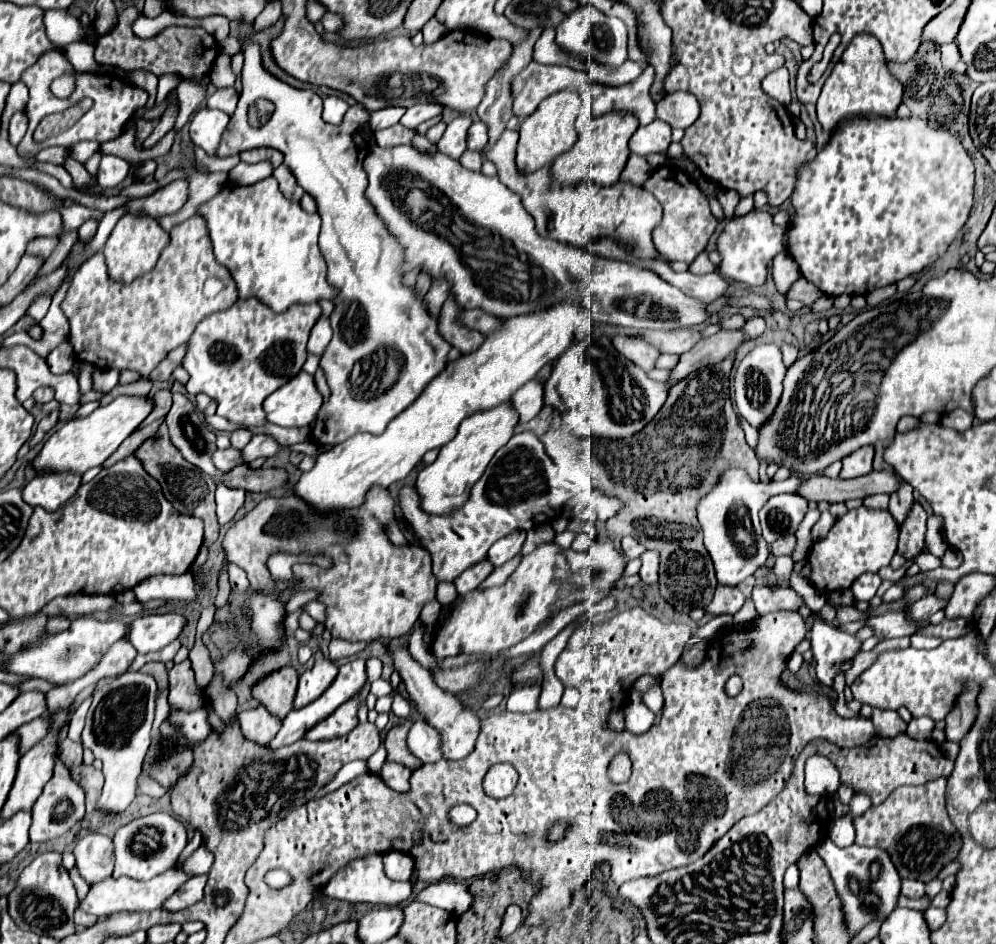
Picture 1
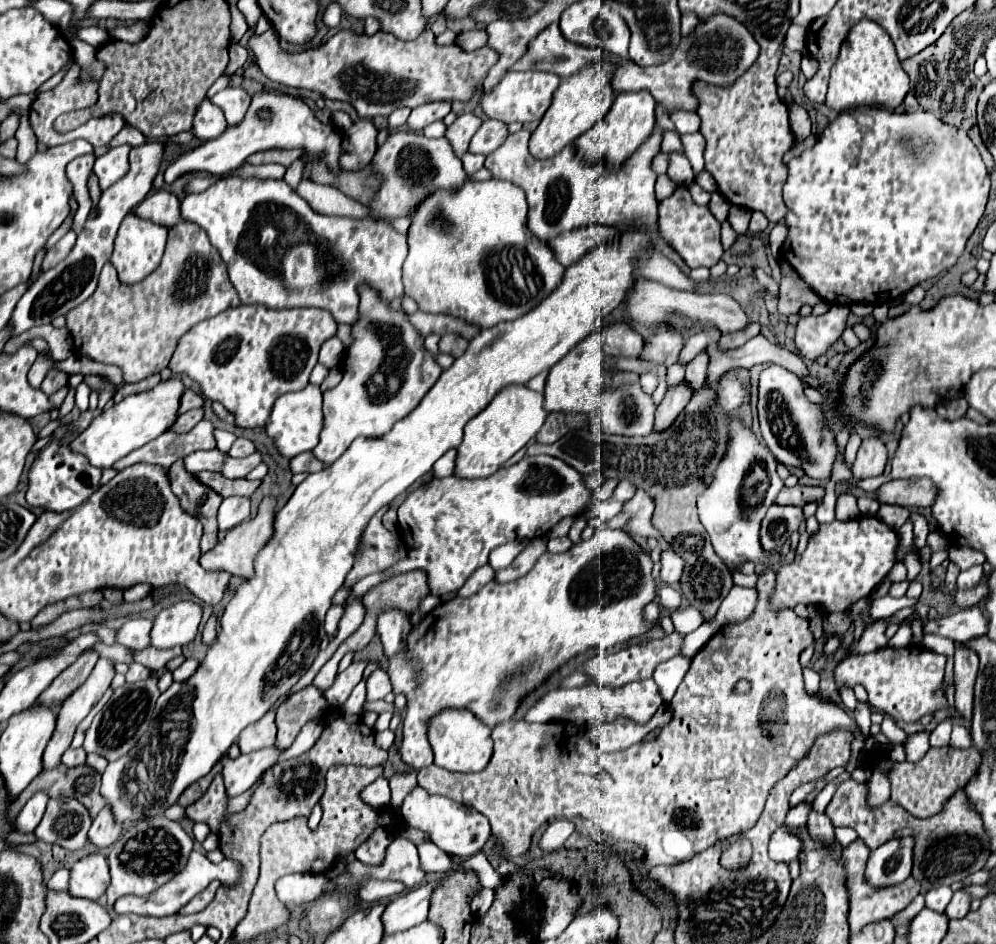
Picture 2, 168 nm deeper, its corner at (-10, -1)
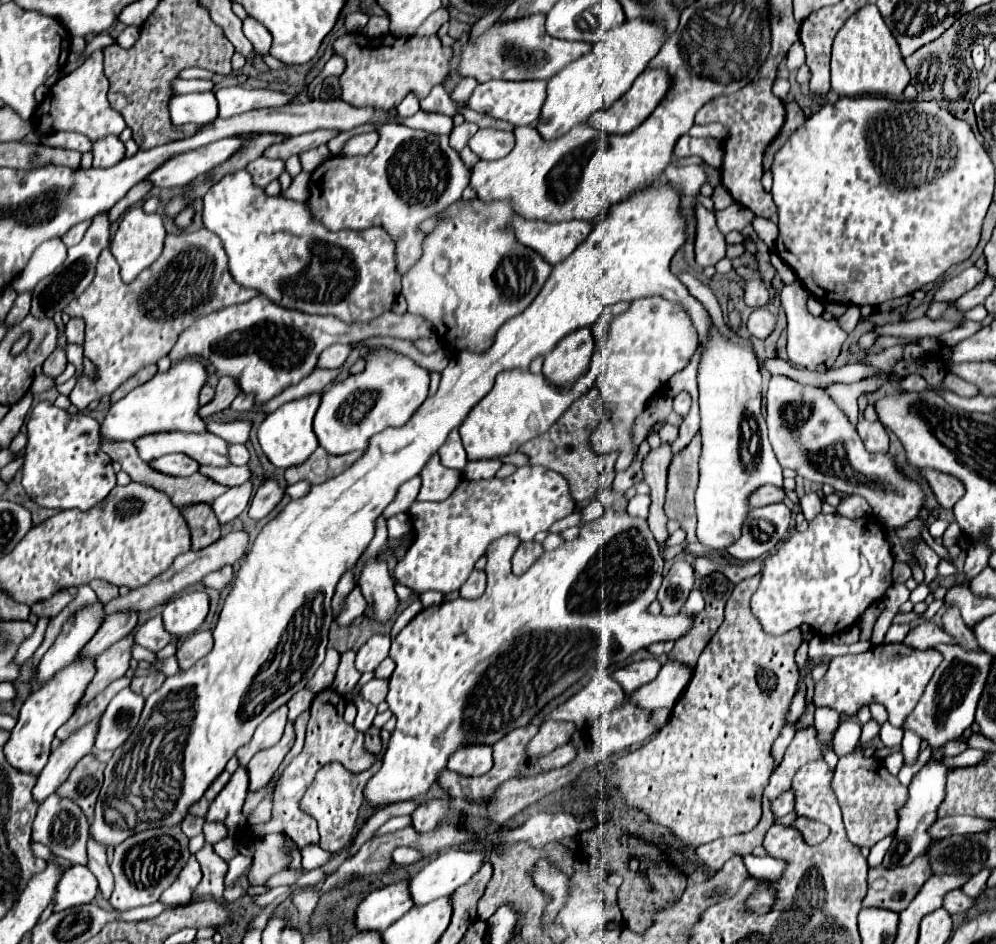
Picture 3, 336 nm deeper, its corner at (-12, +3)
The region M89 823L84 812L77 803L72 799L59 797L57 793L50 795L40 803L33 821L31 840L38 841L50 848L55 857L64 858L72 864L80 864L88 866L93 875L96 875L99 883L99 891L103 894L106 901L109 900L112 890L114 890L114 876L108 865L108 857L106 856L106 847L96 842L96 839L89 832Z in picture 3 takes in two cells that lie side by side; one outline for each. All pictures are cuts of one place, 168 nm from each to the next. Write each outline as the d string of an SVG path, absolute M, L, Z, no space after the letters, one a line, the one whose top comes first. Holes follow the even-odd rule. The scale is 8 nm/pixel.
M57 793L50 795L40 803L33 821L31 840L38 841L50 848L55 857L64 858L72 864L87 866L87 842L90 834L89 823L84 812L72 799L59 797Z
M91 834L88 836L87 842L87 866L93 875L96 875L99 883L99 891L103 894L106 901L109 900L112 890L114 890L114 876L108 865L108 857L106 856L106 847L96 842Z

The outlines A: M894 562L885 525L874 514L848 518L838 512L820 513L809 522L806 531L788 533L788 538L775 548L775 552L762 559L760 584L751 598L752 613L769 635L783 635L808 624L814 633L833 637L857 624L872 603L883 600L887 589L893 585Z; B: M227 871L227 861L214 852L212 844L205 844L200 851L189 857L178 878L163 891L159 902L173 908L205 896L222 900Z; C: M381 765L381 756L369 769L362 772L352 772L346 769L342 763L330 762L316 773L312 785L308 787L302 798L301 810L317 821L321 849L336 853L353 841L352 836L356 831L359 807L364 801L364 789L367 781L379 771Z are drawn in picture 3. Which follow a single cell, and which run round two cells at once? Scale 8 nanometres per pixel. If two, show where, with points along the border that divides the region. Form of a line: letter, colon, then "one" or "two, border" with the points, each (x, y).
A: one
B: two, border (195, 855), (202, 876), (192, 892), (192, 900)
C: one

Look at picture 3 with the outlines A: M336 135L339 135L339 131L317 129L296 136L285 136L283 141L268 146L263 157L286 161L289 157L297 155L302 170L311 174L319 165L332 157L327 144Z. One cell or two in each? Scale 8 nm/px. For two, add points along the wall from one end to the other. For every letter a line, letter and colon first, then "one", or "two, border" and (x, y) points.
A: two, border (326, 144), (309, 148), (297, 155)

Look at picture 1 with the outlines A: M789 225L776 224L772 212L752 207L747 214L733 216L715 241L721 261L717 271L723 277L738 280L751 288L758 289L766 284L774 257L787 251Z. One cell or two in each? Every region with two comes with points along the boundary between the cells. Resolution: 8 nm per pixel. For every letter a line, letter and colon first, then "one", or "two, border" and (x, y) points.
A: one

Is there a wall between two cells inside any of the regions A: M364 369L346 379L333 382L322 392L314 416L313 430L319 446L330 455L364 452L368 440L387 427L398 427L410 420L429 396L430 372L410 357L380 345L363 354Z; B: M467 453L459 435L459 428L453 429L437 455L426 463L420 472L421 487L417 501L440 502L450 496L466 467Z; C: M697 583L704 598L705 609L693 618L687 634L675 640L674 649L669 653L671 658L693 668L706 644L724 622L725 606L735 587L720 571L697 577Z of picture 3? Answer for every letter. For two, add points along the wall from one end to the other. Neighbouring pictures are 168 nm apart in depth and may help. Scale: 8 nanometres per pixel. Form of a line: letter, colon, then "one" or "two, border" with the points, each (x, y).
A: one
B: two, border (438, 454), (440, 461), (445, 466), (455, 468), (461, 472)
C: one

